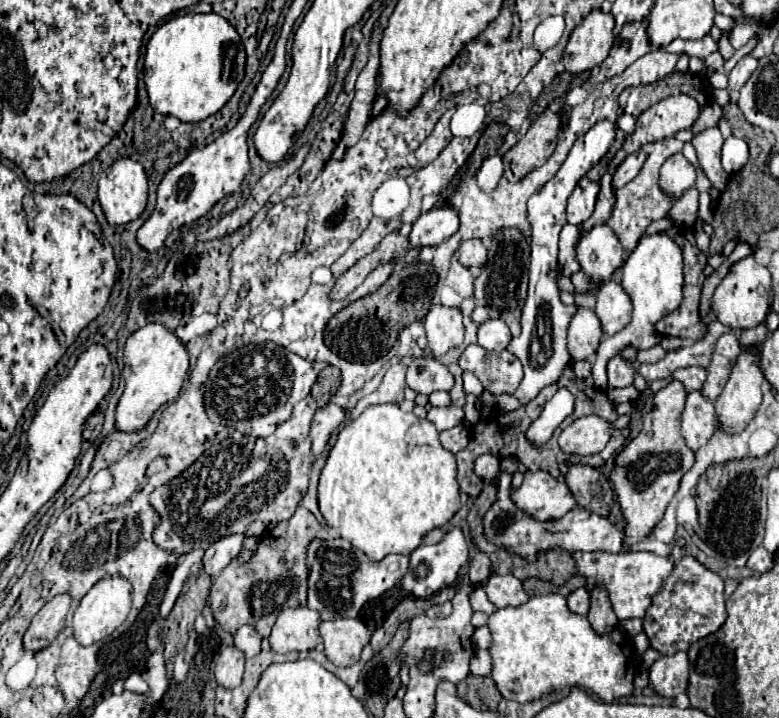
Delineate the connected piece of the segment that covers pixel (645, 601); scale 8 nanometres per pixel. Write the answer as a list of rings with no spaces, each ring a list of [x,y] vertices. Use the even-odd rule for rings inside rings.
[[[592,551],[592,553],[574,553],[576,561],[576,575],[586,579],[586,589],[592,591],[594,587],[606,589],[612,609],[620,621],[624,619],[634,619],[634,617],[644,617],[646,609],[652,603],[654,593],[660,589],[664,579],[674,567],[674,561],[670,557],[660,557],[654,553],[604,553],[604,551]]]

